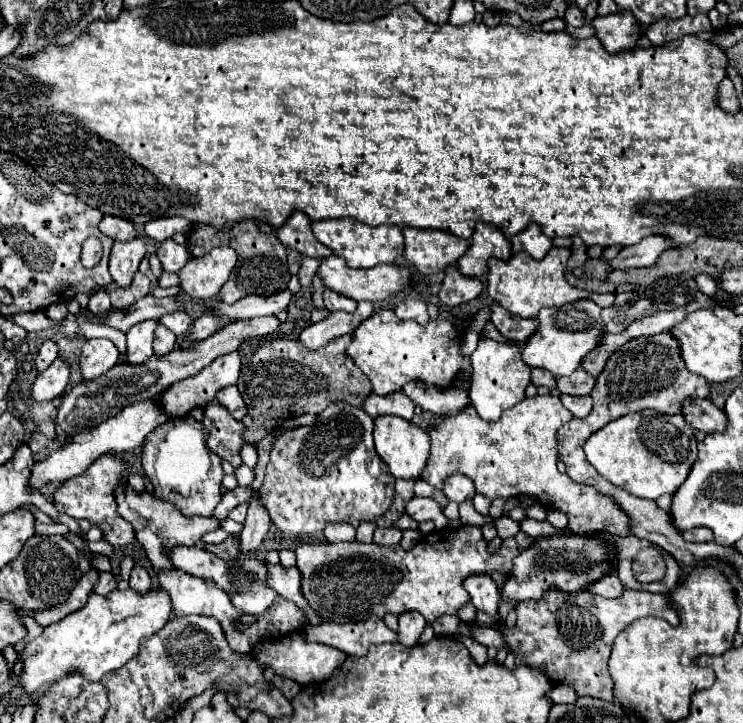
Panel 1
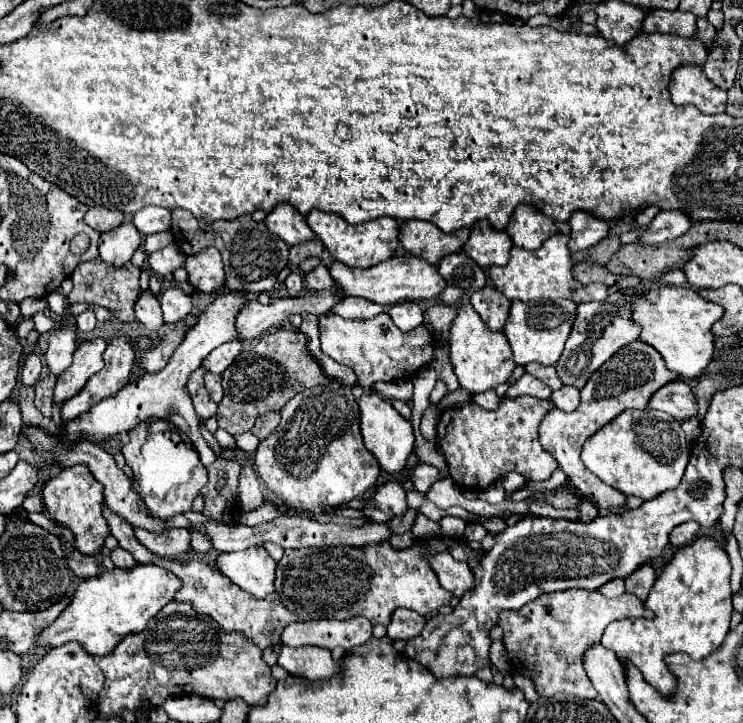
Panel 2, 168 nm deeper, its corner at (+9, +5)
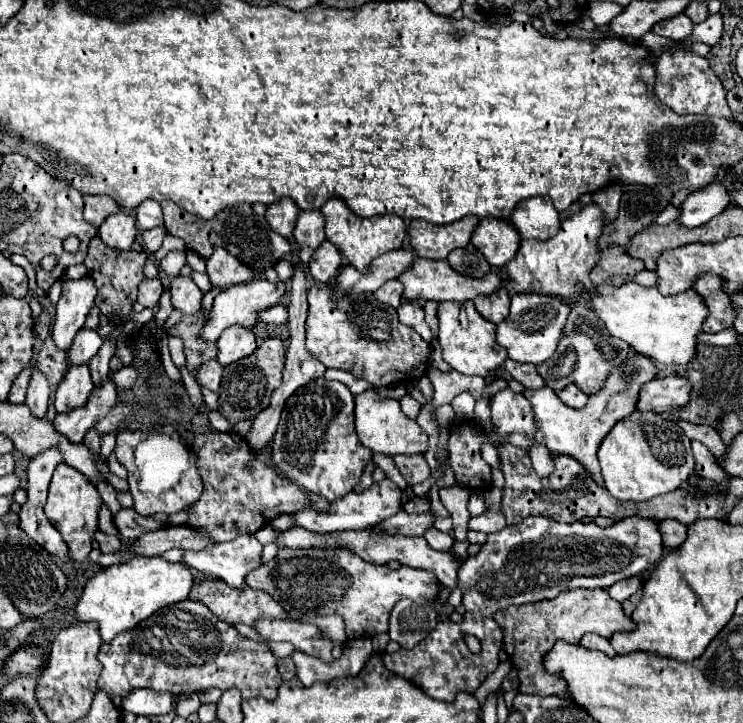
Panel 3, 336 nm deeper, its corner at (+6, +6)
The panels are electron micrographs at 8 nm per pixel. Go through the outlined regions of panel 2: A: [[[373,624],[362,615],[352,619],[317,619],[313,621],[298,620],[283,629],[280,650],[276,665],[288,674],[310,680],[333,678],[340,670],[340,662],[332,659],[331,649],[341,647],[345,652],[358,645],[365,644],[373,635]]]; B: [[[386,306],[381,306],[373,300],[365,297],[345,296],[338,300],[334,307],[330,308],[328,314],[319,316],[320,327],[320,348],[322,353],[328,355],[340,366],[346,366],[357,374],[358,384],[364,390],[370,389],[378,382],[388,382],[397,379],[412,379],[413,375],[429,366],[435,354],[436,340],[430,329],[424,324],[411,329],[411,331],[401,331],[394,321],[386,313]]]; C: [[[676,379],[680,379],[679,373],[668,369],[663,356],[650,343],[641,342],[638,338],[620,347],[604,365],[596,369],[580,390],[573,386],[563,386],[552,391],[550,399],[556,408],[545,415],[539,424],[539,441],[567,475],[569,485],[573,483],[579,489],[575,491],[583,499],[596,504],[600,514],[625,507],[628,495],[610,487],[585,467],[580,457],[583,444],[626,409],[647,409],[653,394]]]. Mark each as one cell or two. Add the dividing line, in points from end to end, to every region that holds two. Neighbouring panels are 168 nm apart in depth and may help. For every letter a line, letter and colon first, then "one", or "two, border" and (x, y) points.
A: two, border (281, 643), (289, 646), (308, 644), (330, 649)
B: two, border (385, 312), (380, 312), (369, 318), (348, 318), (337, 314), (328, 314)
C: two, border (580, 390), (579, 403), (575, 410), (566, 412), (556, 408)

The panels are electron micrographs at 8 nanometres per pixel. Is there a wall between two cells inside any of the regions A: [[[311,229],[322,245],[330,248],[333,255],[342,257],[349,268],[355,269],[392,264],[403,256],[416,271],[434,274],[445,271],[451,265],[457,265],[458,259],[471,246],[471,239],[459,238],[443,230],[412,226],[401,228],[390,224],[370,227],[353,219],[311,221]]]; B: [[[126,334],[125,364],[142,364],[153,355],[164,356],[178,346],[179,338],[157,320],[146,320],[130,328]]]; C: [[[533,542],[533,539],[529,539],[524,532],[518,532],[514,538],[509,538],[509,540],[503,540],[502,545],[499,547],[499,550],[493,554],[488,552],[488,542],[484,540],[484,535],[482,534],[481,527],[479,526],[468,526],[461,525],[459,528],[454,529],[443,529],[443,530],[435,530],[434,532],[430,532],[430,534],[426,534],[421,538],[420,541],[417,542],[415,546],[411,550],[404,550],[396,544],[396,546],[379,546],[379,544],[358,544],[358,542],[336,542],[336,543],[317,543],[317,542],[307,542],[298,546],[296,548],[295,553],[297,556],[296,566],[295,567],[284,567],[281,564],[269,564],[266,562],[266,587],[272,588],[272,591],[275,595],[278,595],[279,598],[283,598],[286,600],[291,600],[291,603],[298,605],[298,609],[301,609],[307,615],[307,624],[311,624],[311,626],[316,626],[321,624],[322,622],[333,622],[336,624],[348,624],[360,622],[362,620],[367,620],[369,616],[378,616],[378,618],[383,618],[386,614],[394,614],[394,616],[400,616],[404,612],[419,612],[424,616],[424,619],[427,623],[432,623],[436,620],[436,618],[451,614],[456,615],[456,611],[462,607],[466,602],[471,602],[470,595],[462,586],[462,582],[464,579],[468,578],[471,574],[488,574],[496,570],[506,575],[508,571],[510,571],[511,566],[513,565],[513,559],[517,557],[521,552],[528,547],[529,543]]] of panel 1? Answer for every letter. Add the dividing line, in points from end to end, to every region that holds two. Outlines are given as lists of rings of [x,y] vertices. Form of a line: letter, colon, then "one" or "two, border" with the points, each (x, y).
A: two, border (401, 228), (404, 243), (403, 255)
B: two, border (158, 322), (153, 330), (152, 349), (155, 354)
C: two, border (294, 567), (301, 576), (301, 594), (322, 621)

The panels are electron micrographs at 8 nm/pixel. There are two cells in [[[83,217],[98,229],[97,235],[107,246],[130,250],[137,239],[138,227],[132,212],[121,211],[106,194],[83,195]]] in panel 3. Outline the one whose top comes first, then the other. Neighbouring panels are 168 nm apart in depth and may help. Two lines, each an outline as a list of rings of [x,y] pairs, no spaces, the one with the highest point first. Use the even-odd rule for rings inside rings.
[[[106,194],[83,195],[83,204],[82,213],[85,222],[89,222],[97,229],[109,214],[116,214],[121,211],[116,202]]]
[[[132,212],[109,214],[99,226],[97,235],[107,246],[118,250],[130,250],[137,239],[138,227]]]

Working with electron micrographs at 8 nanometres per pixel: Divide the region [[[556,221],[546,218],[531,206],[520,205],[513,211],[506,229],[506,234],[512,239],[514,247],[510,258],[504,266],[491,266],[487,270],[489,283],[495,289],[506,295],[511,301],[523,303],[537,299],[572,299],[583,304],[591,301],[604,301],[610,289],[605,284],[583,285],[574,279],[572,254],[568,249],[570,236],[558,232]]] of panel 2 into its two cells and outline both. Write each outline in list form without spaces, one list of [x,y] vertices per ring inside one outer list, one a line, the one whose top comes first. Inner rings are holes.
[[[520,205],[513,211],[506,229],[513,245],[526,251],[538,251],[546,239],[558,232],[556,221],[546,218],[531,206]]]
[[[557,232],[550,239],[546,239],[538,251],[526,251],[517,246],[512,247],[510,258],[504,266],[491,266],[487,270],[489,283],[495,289],[506,295],[511,301],[519,300],[523,303],[537,299],[572,299],[575,303],[583,304],[591,301],[604,301],[610,289],[605,284],[583,285],[574,279],[572,254],[568,249],[570,236]]]

